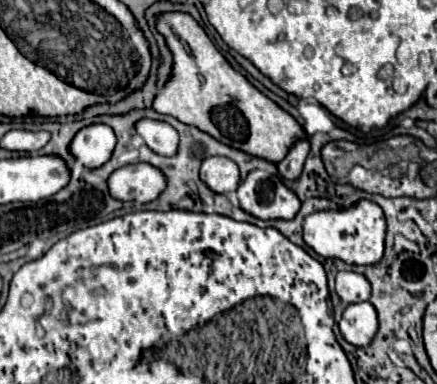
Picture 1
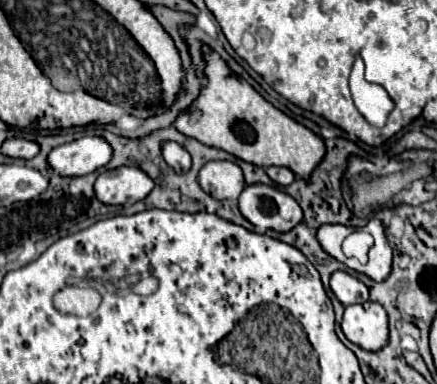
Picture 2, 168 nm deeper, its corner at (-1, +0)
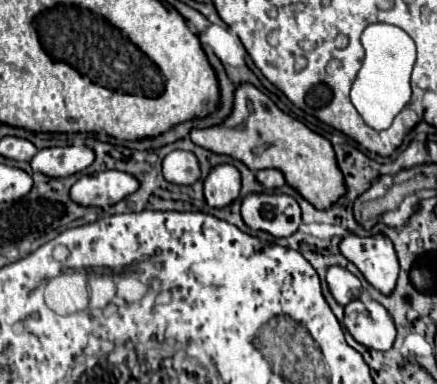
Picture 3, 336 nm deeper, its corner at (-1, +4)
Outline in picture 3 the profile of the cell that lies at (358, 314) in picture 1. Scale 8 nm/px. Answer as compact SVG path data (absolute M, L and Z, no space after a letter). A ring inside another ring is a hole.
M369 295L345 305L345 327L353 339L369 349L389 351L395 341L395 325L383 305Z

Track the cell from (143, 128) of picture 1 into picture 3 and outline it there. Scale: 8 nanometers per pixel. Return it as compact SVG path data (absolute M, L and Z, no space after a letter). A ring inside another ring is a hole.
M171 151L163 159L163 175L167 181L177 185L191 185L199 179L199 163L191 151Z

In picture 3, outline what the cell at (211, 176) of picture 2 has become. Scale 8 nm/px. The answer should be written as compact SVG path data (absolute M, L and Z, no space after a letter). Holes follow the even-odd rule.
M229 163L215 165L215 169L211 169L209 175L205 177L203 187L205 199L211 207L225 207L239 197L241 173L237 171L237 167Z

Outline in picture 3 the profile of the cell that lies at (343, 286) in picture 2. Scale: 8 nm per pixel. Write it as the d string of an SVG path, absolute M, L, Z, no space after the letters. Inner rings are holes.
M337 265L327 269L327 285L339 305L347 305L349 301L359 299L361 291L363 291L361 281L353 273L349 273L347 269L337 267Z

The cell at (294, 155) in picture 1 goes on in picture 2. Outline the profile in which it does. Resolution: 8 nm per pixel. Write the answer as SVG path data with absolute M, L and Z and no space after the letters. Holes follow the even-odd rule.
M271 167L273 171L267 171L267 175L271 177L271 181L275 181L277 185L289 185L289 183L293 183L293 179L295 179L295 175L289 171L289 169L285 169L285 167Z

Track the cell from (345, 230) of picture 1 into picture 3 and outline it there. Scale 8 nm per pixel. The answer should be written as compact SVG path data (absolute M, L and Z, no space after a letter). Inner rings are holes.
M377 233L365 239L359 235L347 235L341 239L339 249L377 291L385 295L393 291L399 261L387 235Z

